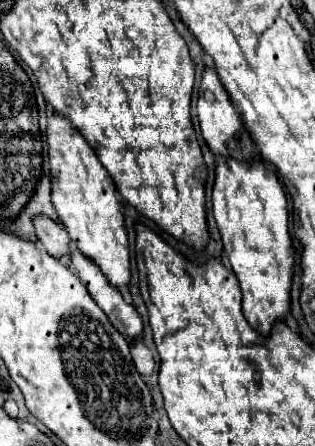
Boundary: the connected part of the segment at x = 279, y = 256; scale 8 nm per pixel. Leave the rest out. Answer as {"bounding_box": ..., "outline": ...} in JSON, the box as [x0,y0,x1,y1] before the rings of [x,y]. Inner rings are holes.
{"bounding_box":[212,157,296,335],"outline":[[[216,157],[216,183],[212,191],[214,203],[214,219],[218,223],[224,253],[230,261],[230,267],[242,289],[242,307],[248,323],[256,327],[260,335],[268,335],[276,321],[286,321],[290,313],[290,291],[294,281],[294,265],[296,251],[292,245],[292,237],[288,233],[288,203],[282,185],[276,175],[268,175],[264,163],[252,163],[252,167],[244,167],[236,163],[236,159],[220,159]]]}

